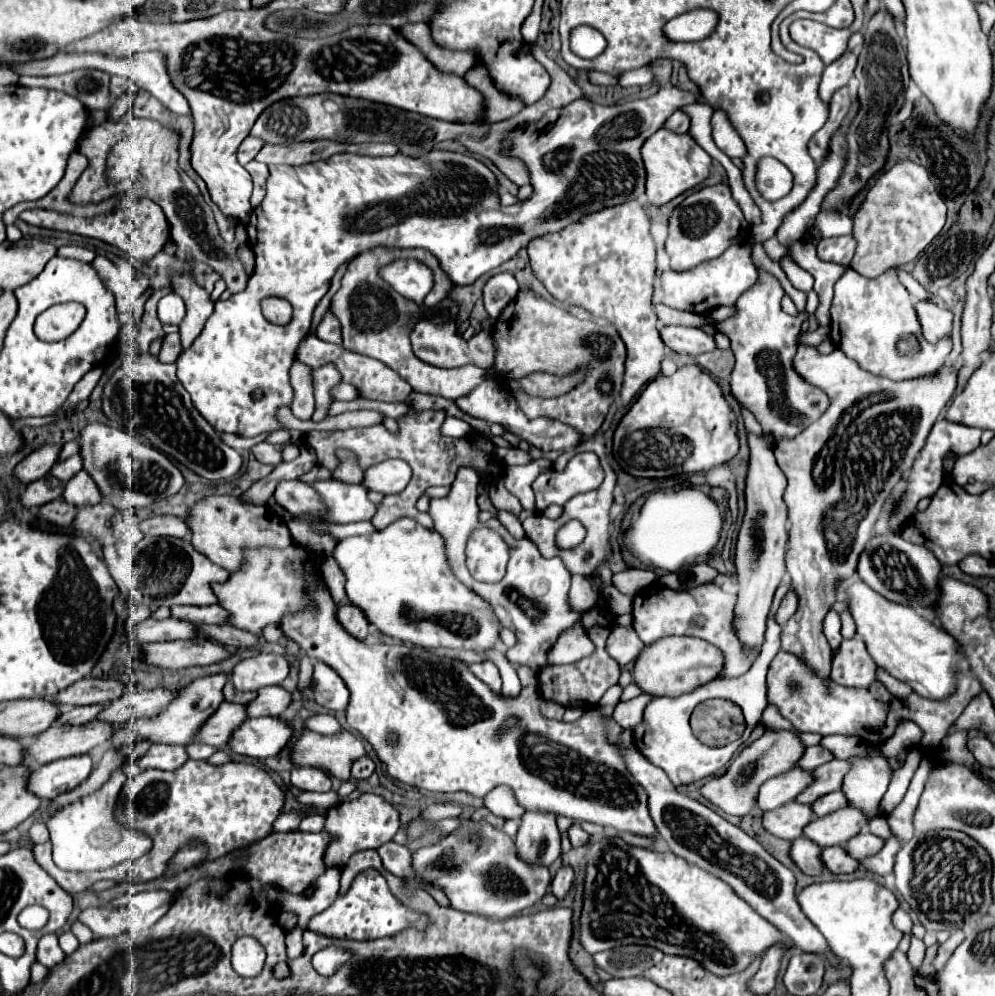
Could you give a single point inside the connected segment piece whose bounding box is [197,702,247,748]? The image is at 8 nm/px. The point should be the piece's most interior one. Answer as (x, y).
(220, 727)

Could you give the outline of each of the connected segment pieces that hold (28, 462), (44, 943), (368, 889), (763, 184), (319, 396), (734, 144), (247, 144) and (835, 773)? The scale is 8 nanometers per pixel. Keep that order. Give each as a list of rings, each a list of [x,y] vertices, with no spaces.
[[[43,444],[41,448],[33,450],[17,468],[15,468],[15,476],[29,484],[37,478],[43,478],[55,464],[55,460],[59,458],[61,446],[59,444]]]
[[[51,934],[51,936],[43,936],[39,940],[39,946],[37,946],[37,960],[45,966],[45,968],[55,968],[57,964],[61,964],[65,958],[63,950],[59,948],[59,942],[57,942],[57,936]]]
[[[367,869],[367,880],[363,880],[363,872],[357,874],[351,882],[351,888],[345,894],[339,894],[327,910],[315,914],[307,922],[307,930],[337,940],[377,940],[393,936],[405,928],[425,930],[429,926],[429,916],[405,906],[399,898],[395,898],[382,878],[383,876],[372,876],[372,869]]]
[[[761,158],[757,166],[757,190],[767,200],[779,200],[789,194],[793,186],[791,172],[787,166],[775,162],[775,158]]]
[[[332,363],[313,370],[311,376],[313,376],[313,396],[315,396],[313,422],[321,422],[327,418],[329,406],[335,402],[331,390],[341,382],[342,378]]]
[[[723,110],[713,112],[711,125],[712,137],[719,150],[723,150],[729,158],[743,158],[747,154],[745,144],[741,142],[741,136],[733,130],[733,126],[727,120],[727,114],[723,114]]]
[[[247,136],[247,138],[241,142],[239,150],[237,150],[237,160],[239,160],[239,164],[245,166],[247,162],[251,162],[251,160],[257,156],[257,152],[261,150],[261,146],[263,146],[263,140],[261,140],[261,138]]]
[[[831,760],[819,768],[815,768],[815,786],[809,786],[803,794],[799,794],[797,802],[813,804],[817,798],[841,790],[845,774],[851,770],[849,760]]]

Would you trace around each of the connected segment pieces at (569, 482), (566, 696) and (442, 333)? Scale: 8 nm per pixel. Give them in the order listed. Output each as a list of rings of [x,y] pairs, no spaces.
[[[581,452],[571,458],[567,470],[561,472],[541,472],[533,482],[533,492],[537,510],[543,512],[549,504],[563,506],[575,492],[599,488],[605,472],[599,458],[593,452]]]
[[[591,626],[587,628],[587,636],[591,638],[591,642],[595,644],[595,652],[579,662],[573,664],[563,664],[563,666],[545,666],[541,668],[541,672],[537,674],[539,680],[539,688],[545,700],[557,702],[561,706],[573,706],[573,704],[583,704],[583,706],[597,706],[597,702],[601,700],[603,692],[617,684],[621,668],[619,664],[605,652],[605,640],[609,636],[609,628],[607,626]]]
[[[419,322],[415,326],[413,334],[411,334],[411,344],[413,344],[413,352],[415,352],[417,358],[440,368],[459,368],[459,366],[465,366],[465,364],[489,368],[493,364],[493,356],[495,356],[491,330],[481,330],[475,338],[465,340],[457,334],[453,322],[445,324],[445,326],[435,326],[431,322]]]

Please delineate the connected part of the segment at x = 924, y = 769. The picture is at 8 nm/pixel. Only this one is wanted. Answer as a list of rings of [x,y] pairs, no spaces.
[[[929,756],[921,760],[913,780],[911,780],[911,786],[903,798],[903,802],[889,814],[887,822],[889,822],[889,828],[891,832],[901,838],[903,842],[907,842],[911,836],[913,836],[913,814],[915,814],[915,808],[919,804],[919,798],[923,794],[923,788],[925,788],[925,782],[931,774],[931,762],[929,762]]]

